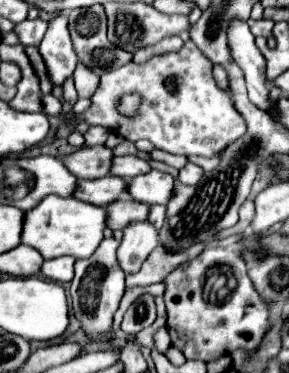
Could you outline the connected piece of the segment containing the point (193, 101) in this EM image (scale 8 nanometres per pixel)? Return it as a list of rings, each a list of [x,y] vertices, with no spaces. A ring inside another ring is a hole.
[[[192,40],[184,42],[178,52],[158,54],[142,64],[130,60],[116,70],[104,72],[98,90],[90,98],[90,108],[82,114],[74,114],[72,124],[80,122],[104,126],[130,142],[146,138],[156,148],[170,154],[206,158],[220,154],[247,129],[244,118],[232,108],[230,98],[216,88],[216,82],[212,80],[212,62],[192,44]],[[124,92],[140,92],[144,96],[144,104],[132,120],[116,112],[116,100]]]

